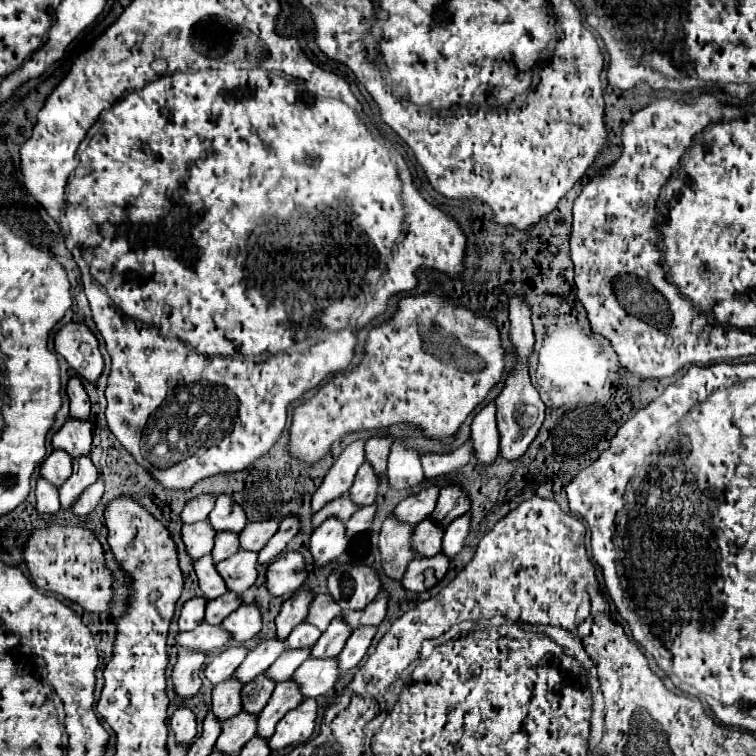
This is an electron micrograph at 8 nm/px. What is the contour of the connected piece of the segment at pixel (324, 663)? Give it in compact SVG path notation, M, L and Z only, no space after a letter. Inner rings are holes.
M310 657L294 673L304 697L324 695L338 679L338 657Z

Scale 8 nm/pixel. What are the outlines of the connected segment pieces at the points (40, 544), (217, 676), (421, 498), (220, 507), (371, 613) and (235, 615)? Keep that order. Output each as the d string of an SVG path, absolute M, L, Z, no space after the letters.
M70 525L34 529L22 549L22 559L26 561L30 577L40 589L60 593L64 599L78 603L88 613L110 613L116 577L106 567L104 549L92 529Z
M238 645L238 647L228 647L228 649L222 651L218 657L214 657L214 659L210 661L210 665L206 667L206 671L204 671L206 677L208 677L208 681L210 681L212 685L216 685L216 683L228 679L228 677L240 667L240 663L246 659L248 651L250 651L250 649Z
M438 483L420 489L414 495L408 495L404 501L400 501L394 509L396 517L400 521L408 521L408 523L420 523L424 517L428 517L434 507L436 507L436 497L438 497Z
M218 495L214 509L208 515L208 521L216 531L242 531L248 523L244 509L230 497L230 495Z
M382 589L376 595L376 599L370 601L364 609L344 611L344 619L348 621L348 625L352 625L352 631L358 625L380 625L380 621L386 617L386 611L388 611L388 599L390 599L390 593Z
M240 605L222 621L222 627L228 629L228 633L232 633L238 643L242 643L260 633L262 615L256 605Z

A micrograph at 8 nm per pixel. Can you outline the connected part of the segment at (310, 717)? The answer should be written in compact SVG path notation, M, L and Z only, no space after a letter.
M306 699L302 701L296 709L288 711L280 723L276 725L276 733L270 737L270 749L272 751L280 751L292 743L306 743L310 739L310 735L314 733L314 727L316 727L316 699Z

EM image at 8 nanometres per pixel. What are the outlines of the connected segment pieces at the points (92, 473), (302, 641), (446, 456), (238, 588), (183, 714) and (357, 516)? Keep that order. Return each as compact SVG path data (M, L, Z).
M90 455L76 457L76 461L72 461L72 475L60 487L62 509L70 509L72 501L76 501L80 491L84 491L96 479L98 479L98 471L96 471Z
M302 621L300 625L296 625L296 629L292 629L292 633L288 635L288 649L298 649L298 647L312 647L320 637L320 629L316 629L316 625Z
M472 439L464 441L458 449L454 451L444 451L444 453L424 453L422 455L422 467L426 477L438 477L452 473L460 467L464 467L470 459L472 453Z
M240 549L232 557L220 561L216 565L218 573L226 581L228 589L234 593L244 593L248 587L254 585L256 581L256 565L258 565L258 553Z
M178 707L170 717L170 729L178 743L190 743L196 737L196 717L188 707Z
M376 503L360 507L360 509L346 521L346 525L348 525L348 537L366 531L366 529L372 525L372 521L374 521L374 513L376 513Z

